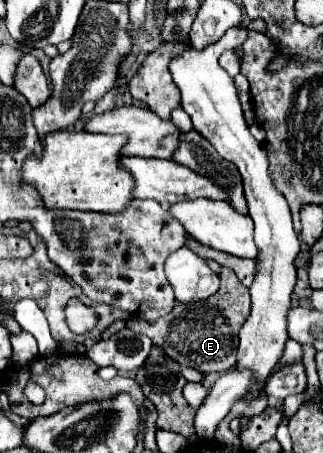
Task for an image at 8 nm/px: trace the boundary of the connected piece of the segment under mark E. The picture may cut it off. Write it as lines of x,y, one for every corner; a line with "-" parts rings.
223,268
219,278
219,294
203,302
203,306
183,306
177,302
171,314
155,322
145,322
143,318
131,316
127,320
127,326
135,332
147,334
153,340
153,344
161,346
165,354
177,360
181,366
193,366
201,372
227,372
235,368
239,330
251,312
251,298
249,290
239,282
231,268

